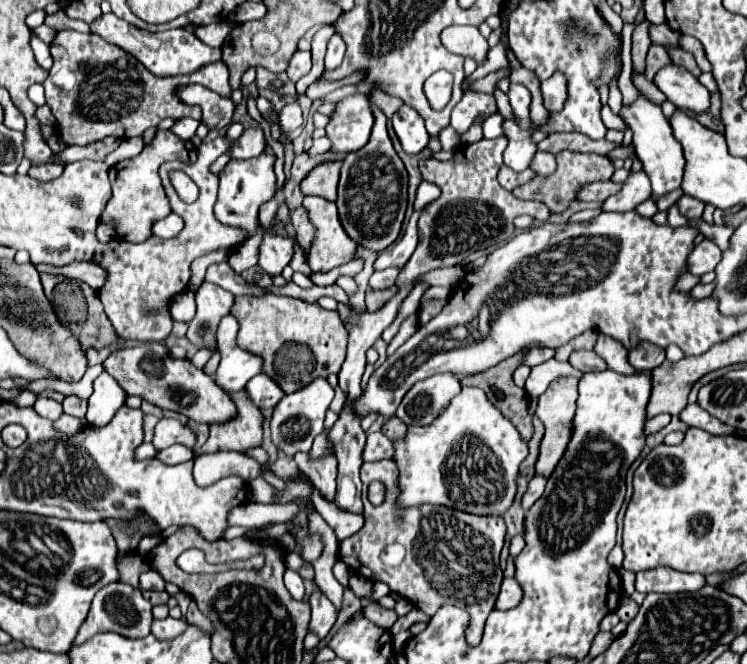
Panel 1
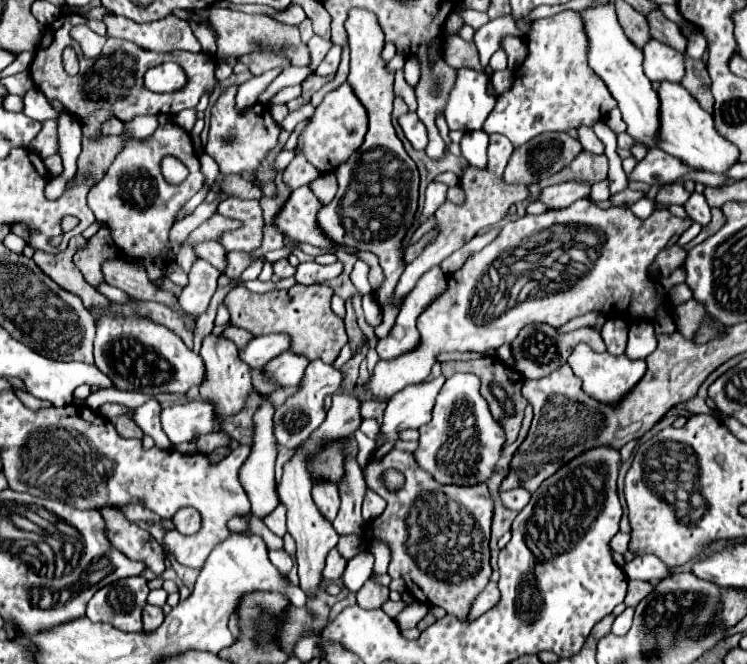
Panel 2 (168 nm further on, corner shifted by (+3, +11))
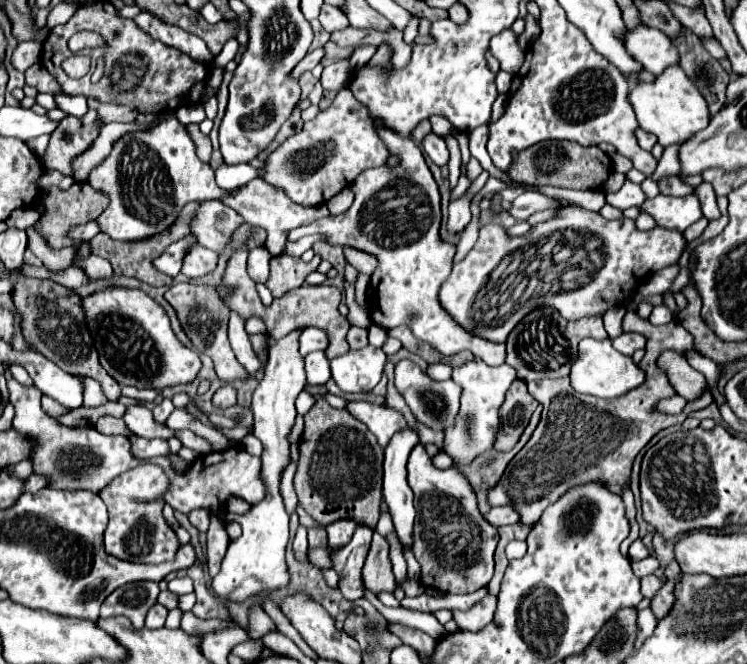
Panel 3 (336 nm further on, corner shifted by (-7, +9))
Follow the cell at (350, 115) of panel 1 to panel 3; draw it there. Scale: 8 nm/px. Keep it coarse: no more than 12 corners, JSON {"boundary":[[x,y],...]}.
{"boundary":[[344,88],[266,158],[260,178],[318,206],[386,144]]}

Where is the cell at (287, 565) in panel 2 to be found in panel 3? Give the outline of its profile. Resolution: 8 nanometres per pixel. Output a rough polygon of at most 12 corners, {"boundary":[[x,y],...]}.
{"boundary":[[298,526],[294,552],[306,554],[306,528]]}

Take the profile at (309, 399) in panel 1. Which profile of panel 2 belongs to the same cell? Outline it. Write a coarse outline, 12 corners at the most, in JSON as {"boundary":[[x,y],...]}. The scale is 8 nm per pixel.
{"boundary":[[308,364],[274,412],[278,444],[296,450],[326,416],[340,370]]}

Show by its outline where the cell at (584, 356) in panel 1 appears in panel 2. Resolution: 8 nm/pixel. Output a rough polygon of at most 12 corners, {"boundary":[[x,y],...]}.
{"boundary":[[530,324],[512,342],[516,370],[542,378],[560,368],[576,344],[606,352],[600,334],[580,328],[554,336]]}

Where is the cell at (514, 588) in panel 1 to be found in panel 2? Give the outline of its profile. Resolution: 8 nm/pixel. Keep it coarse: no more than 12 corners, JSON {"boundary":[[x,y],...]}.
{"boundary":[[496,582],[474,600],[468,620],[478,618],[500,600]]}

